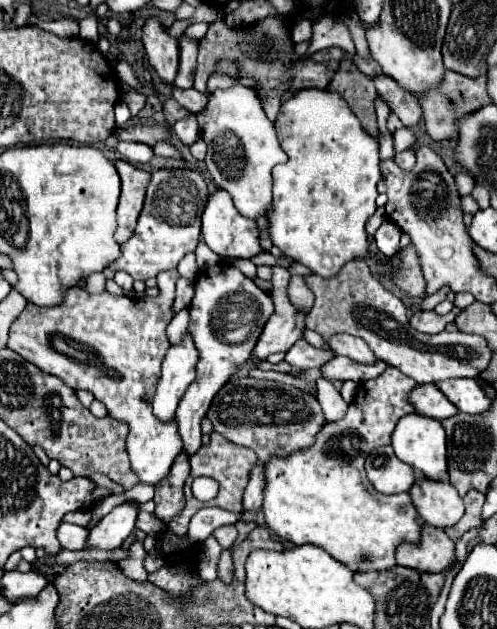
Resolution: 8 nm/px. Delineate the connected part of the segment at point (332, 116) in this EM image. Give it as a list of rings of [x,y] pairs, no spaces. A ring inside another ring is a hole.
[[[327,89],[299,91],[299,95],[283,101],[275,129],[283,151],[289,155],[289,161],[273,169],[275,183],[269,211],[271,241],[283,251],[283,255],[307,265],[313,273],[321,277],[333,277],[347,261],[363,259],[367,255],[369,241],[365,223],[377,209],[377,183],[381,179],[379,143],[365,131],[353,111],[347,107],[345,99]]]

